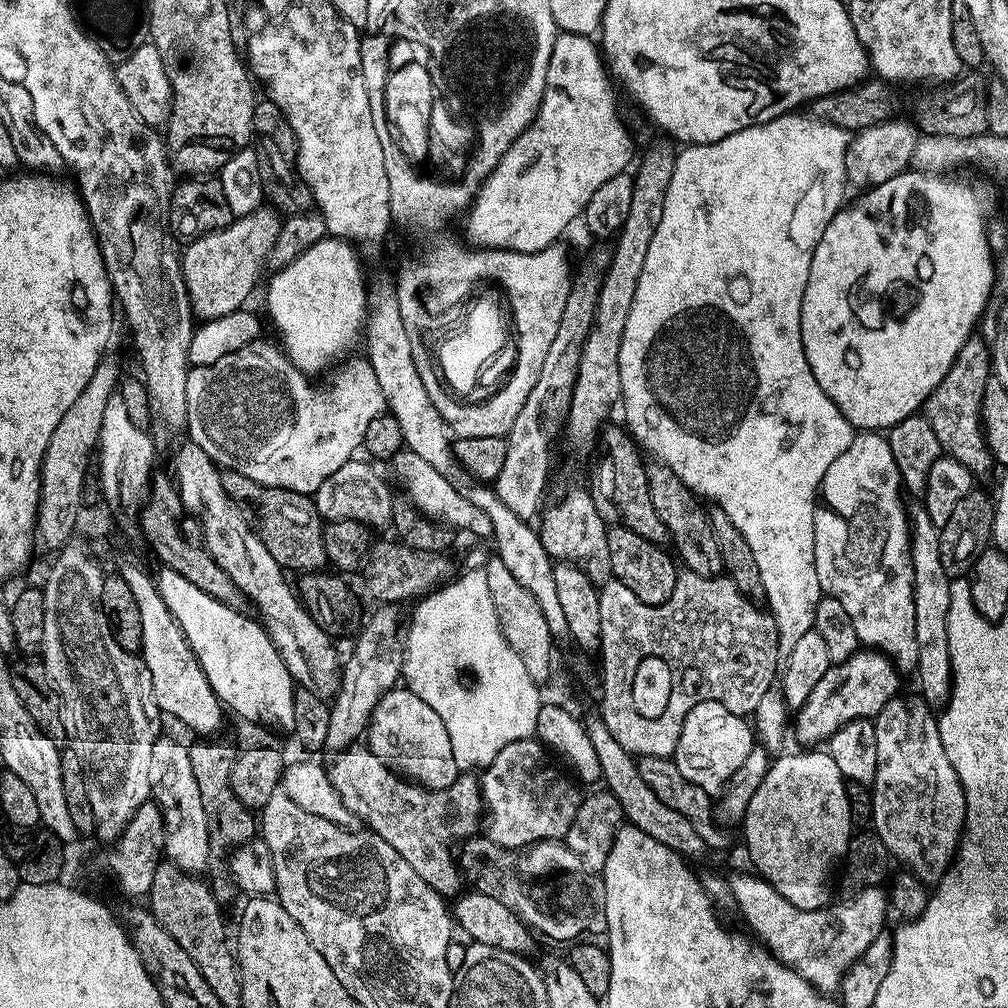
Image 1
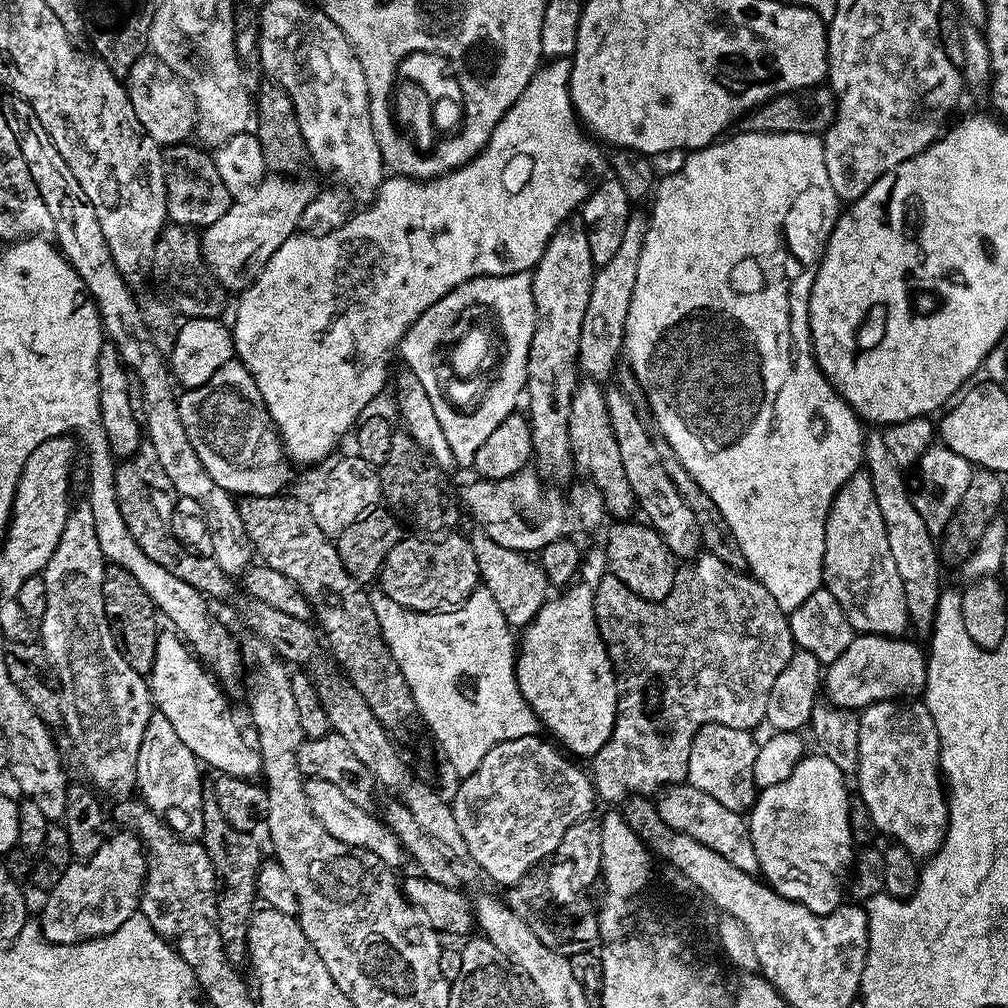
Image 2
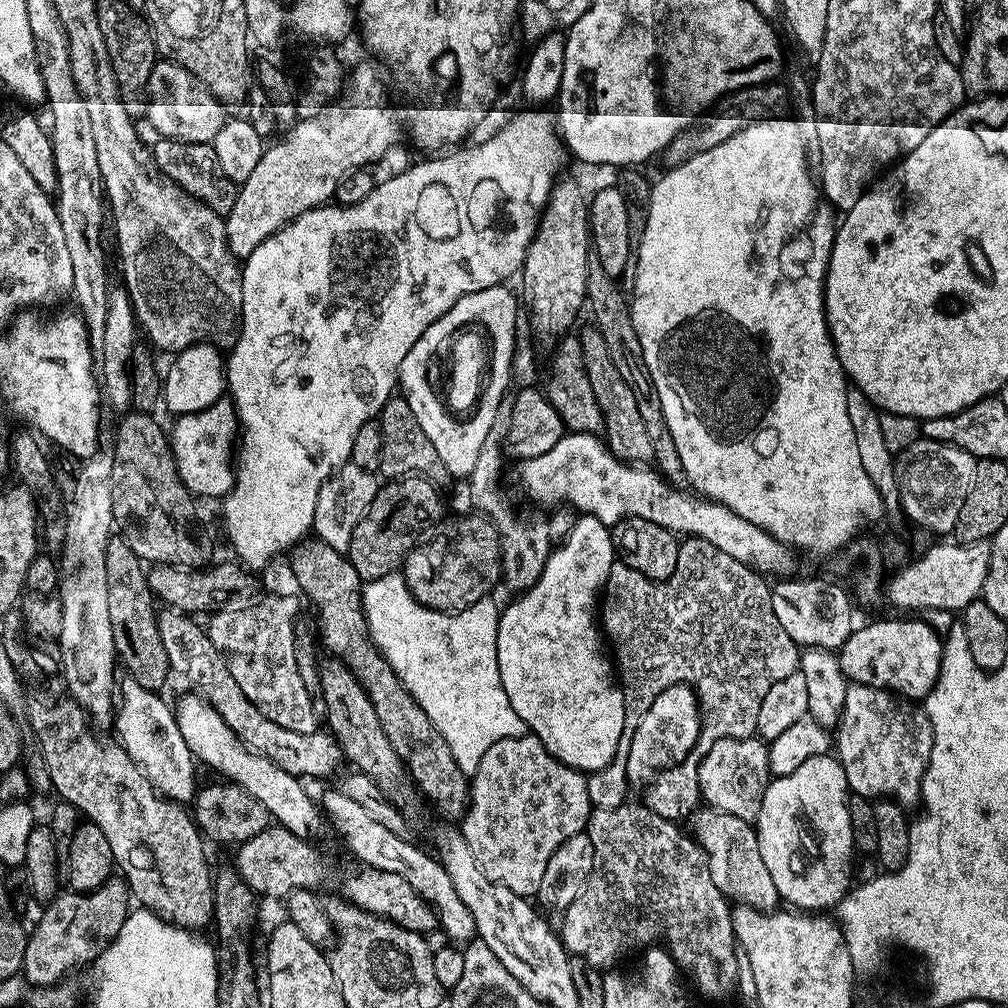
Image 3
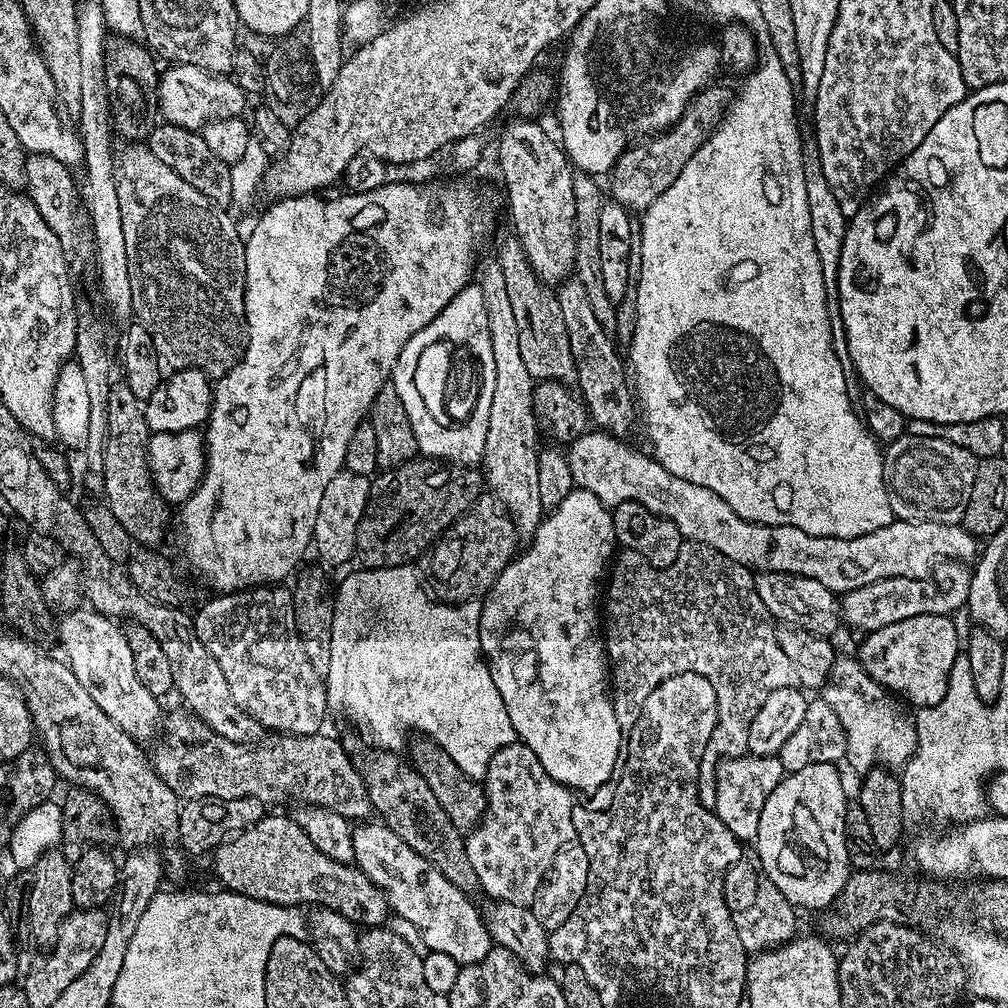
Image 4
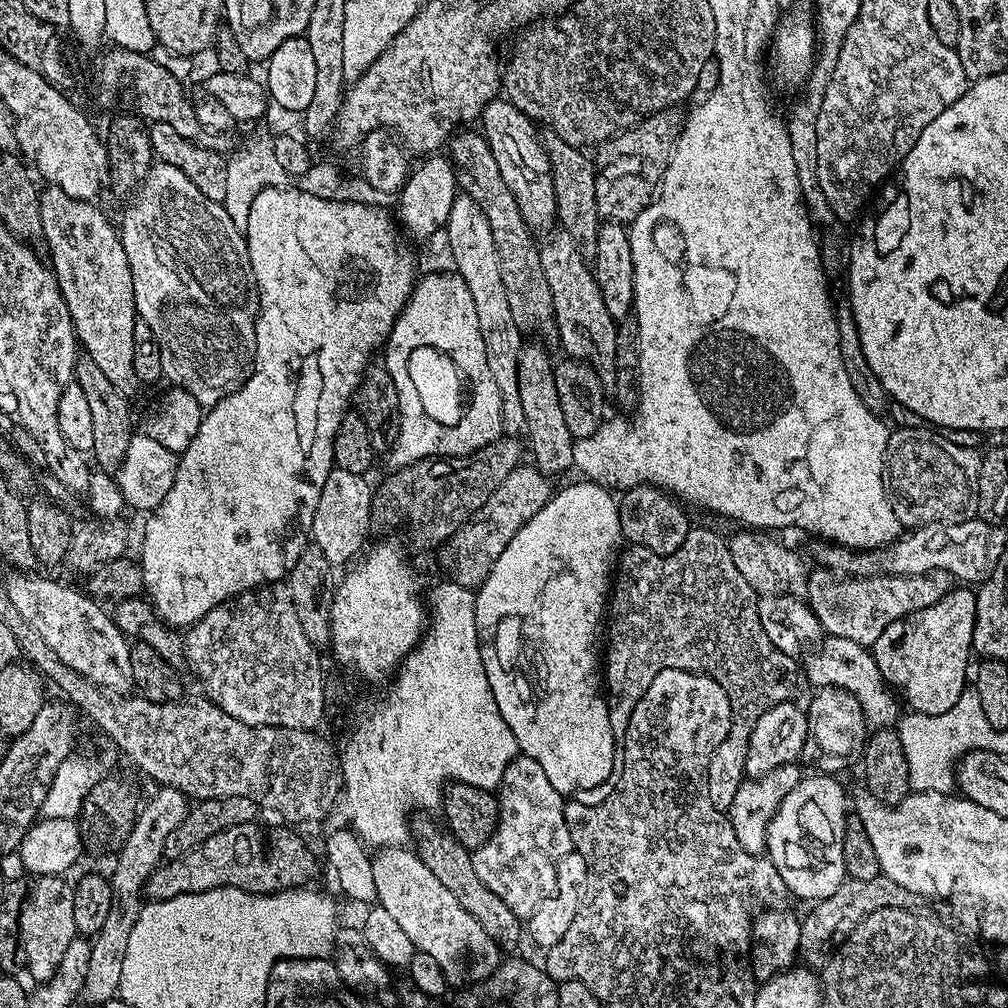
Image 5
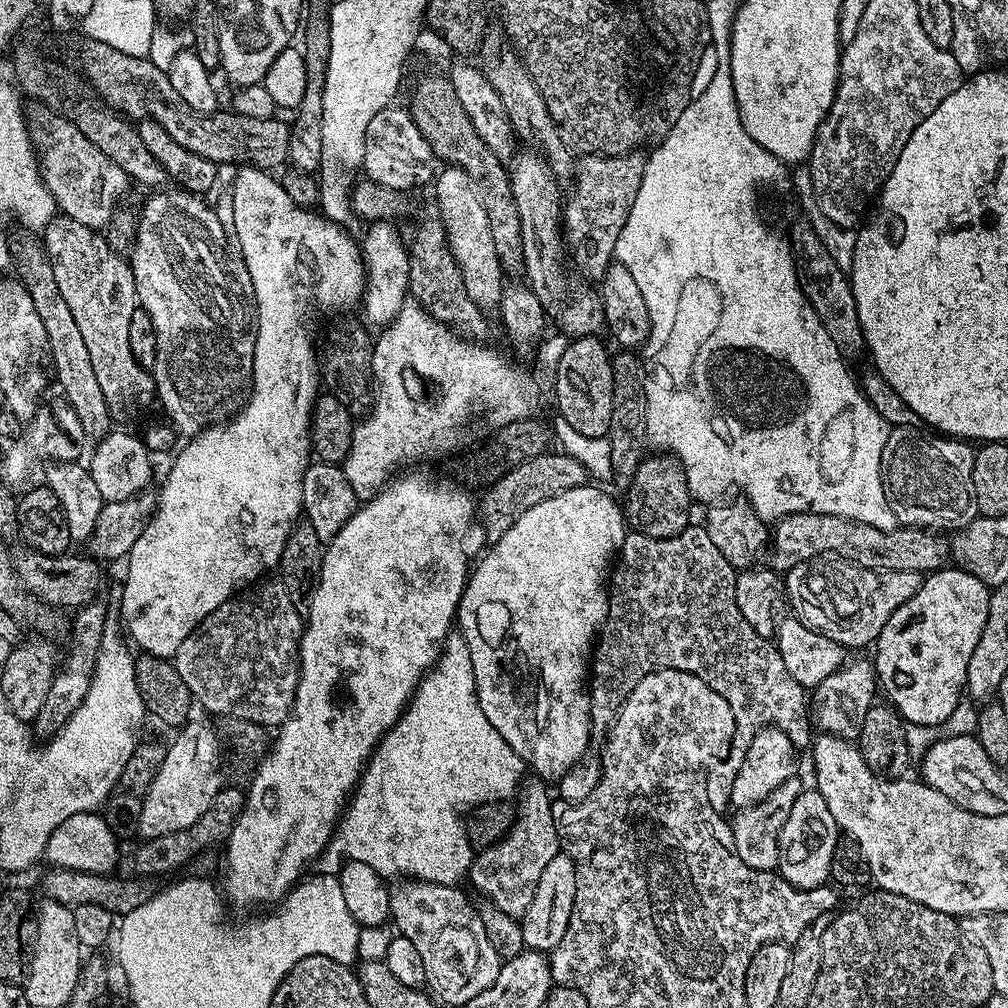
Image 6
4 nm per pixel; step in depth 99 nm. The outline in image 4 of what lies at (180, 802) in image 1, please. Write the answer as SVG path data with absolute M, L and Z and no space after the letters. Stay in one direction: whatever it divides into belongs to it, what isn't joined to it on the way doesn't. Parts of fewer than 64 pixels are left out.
M90 606L65 611L61 616L64 616L60 620L60 648L64 651L62 656L70 670L74 670L74 678L78 678L82 686L86 686L86 694L90 694L90 698L94 698L94 702L102 706L106 718L113 720L123 732L130 734L133 740L145 742L144 740L150 739L155 732L157 735L162 724L161 701L154 694L150 694L150 690L146 690L142 682L138 682L138 674L134 671L134 654L130 654L130 642L126 642L124 628L116 625L119 623L113 617L95 612Z

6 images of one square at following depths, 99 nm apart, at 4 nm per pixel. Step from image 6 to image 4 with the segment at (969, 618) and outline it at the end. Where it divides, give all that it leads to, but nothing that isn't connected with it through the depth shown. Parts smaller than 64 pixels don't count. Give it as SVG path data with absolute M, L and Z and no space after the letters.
M919 616L918 618L902 618L902 622L894 622L894 626L882 626L882 630L874 630L863 637L858 659L860 665L889 692L917 709L938 706L942 698L946 698L946 690L950 682L950 672L954 670L954 662L962 655L962 632L956 629L952 616Z

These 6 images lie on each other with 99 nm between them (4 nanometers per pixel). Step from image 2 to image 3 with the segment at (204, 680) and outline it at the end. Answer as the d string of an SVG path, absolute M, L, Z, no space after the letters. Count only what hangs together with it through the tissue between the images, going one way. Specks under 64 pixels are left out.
M188 694L188 697L180 699L178 704L175 704L174 711L178 728L182 733L182 738L185 739L186 746L190 747L192 755L197 761L200 761L202 764L204 762L206 765L215 768L216 771L224 775L221 777L244 788L248 794L253 794L254 798L266 806L269 815L281 827L294 833L296 837L302 837L308 840L316 838L312 836L318 835L322 830L322 826L324 827L323 811L317 804L317 801L315 804L310 798L302 786L303 781L299 777L289 774L288 771L282 770L276 763L270 762L264 755L258 755L252 749L247 748L245 744L238 739L237 735L234 734L230 726L226 725L222 716L199 696Z

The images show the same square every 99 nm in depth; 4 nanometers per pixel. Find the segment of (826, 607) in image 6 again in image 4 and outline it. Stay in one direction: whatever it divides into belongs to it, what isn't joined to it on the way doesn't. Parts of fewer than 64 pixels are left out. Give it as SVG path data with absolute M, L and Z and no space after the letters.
M945 560L933 567L930 578L882 578L878 582L870 582L870 586L862 586L858 590L843 593L840 600L840 611L845 625L861 628L867 634L874 630L882 630L882 626L894 626L894 622L902 622L902 618L918 618L938 614L952 616L963 609L968 602L972 574L967 563L958 560Z

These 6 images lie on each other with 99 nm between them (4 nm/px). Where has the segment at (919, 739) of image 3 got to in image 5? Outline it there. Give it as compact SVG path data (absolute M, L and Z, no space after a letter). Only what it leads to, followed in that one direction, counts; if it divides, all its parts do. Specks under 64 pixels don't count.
M825 635L813 652L816 653L809 658L808 665L805 663L802 668L804 675L808 678L809 685L815 686L817 689L841 688L854 698L858 698L869 729L891 728L897 723L902 712L901 705L898 700L898 705L896 705L895 698L891 696L893 693L890 691L889 685L885 684L871 651L865 645L850 642L850 638Z

